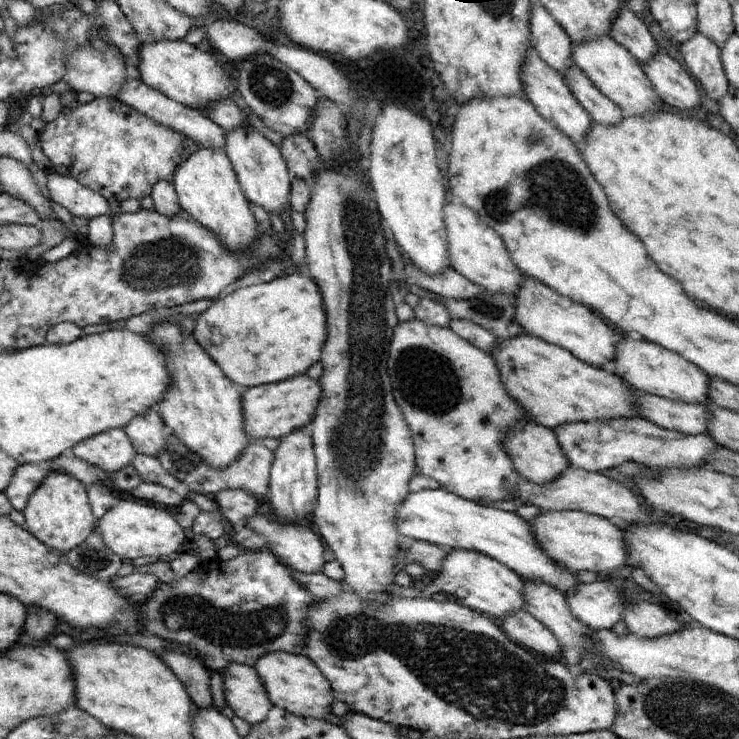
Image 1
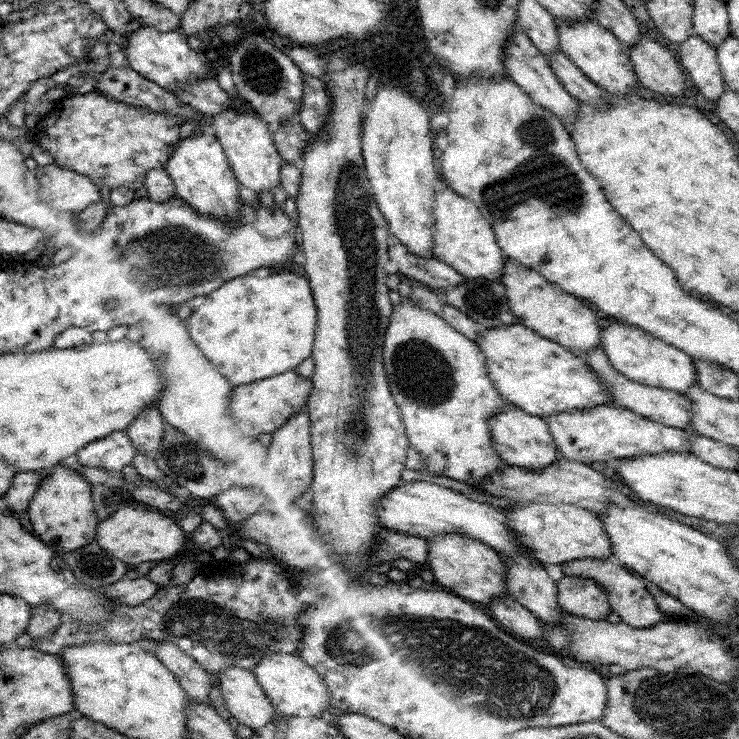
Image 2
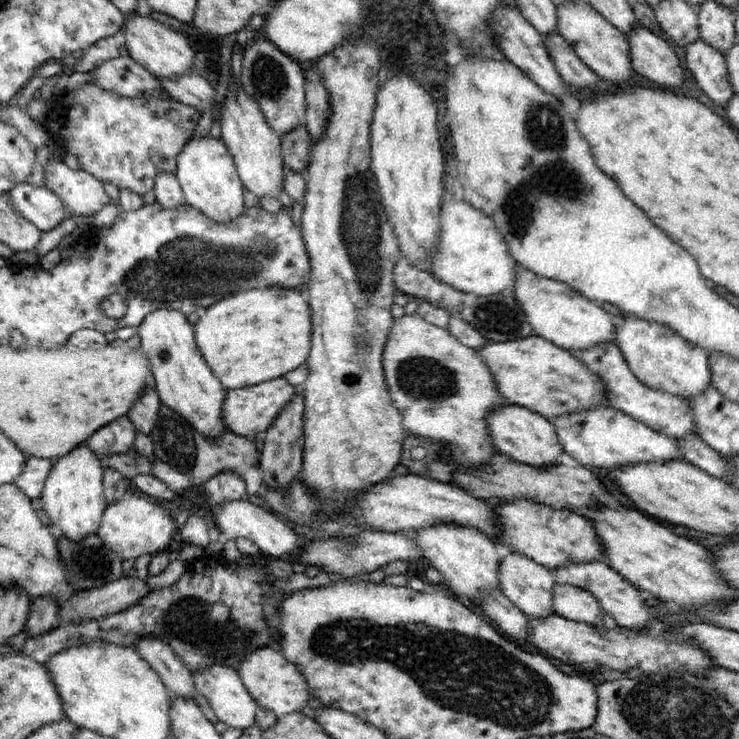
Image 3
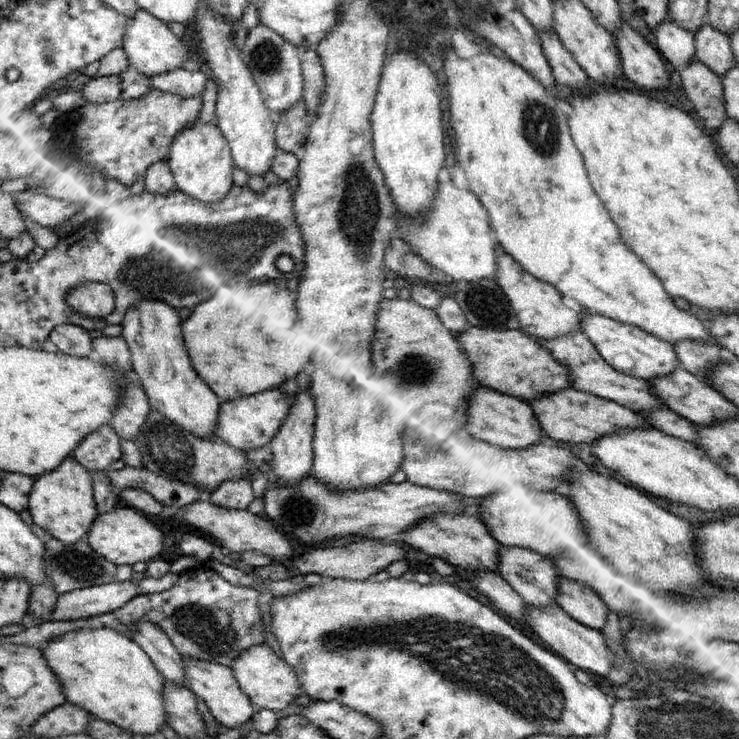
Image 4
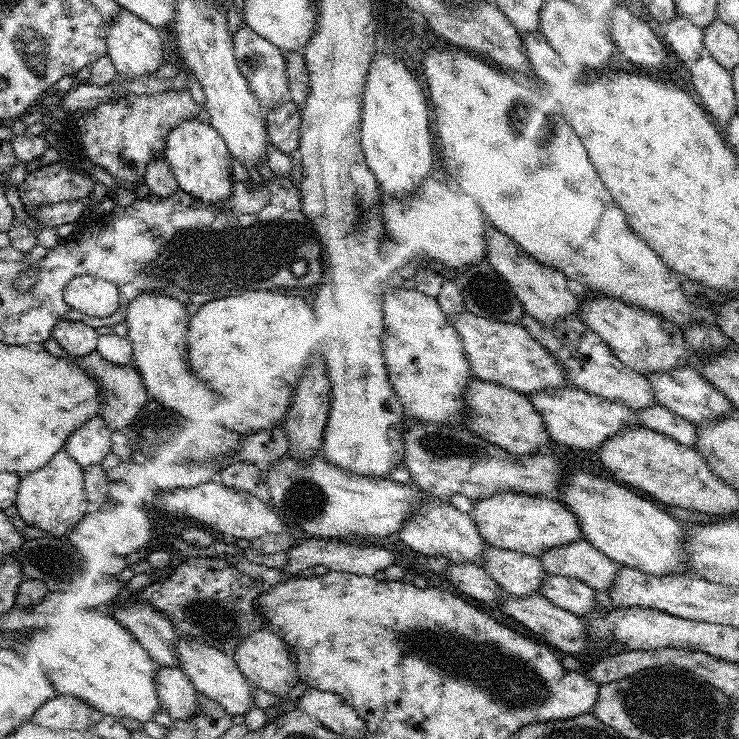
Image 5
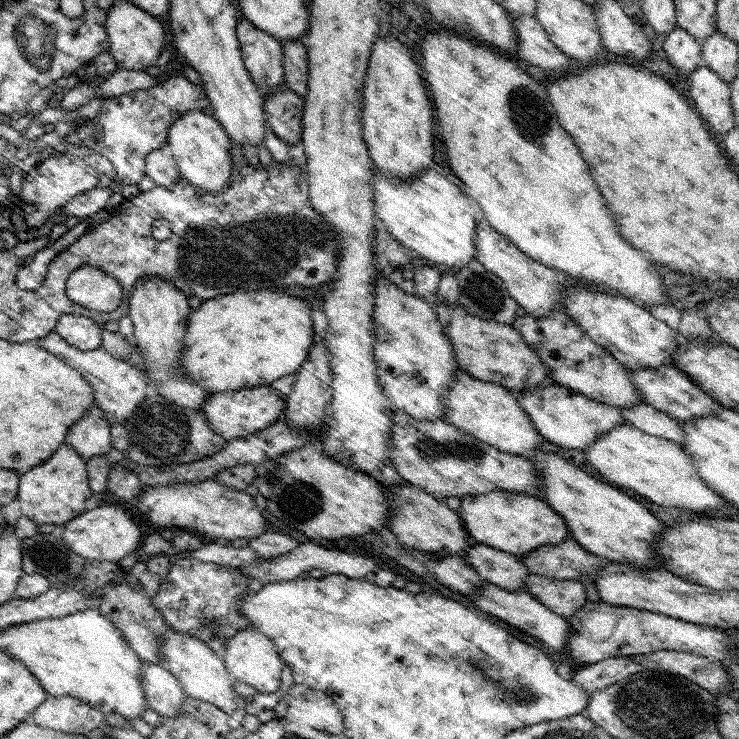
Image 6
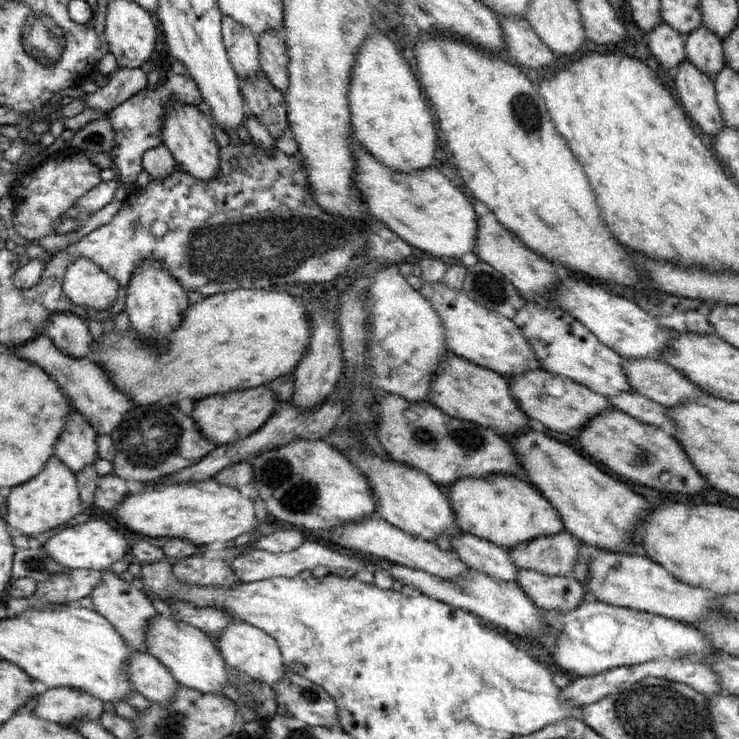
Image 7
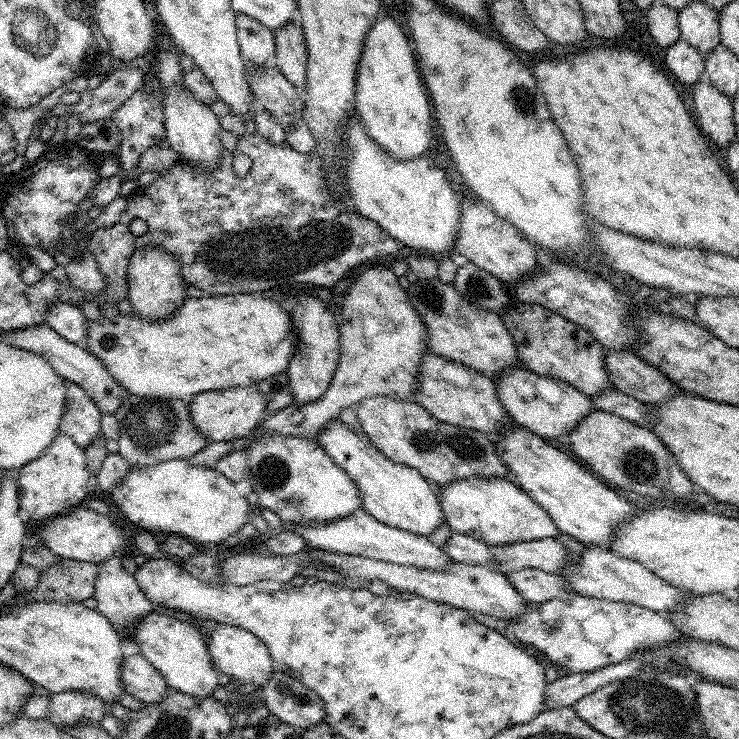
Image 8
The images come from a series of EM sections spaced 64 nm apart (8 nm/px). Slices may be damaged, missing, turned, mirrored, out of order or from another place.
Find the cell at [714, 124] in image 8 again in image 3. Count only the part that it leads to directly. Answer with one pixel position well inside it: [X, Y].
[707, 66]

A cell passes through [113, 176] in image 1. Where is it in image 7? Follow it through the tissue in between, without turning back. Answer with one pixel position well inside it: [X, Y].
[138, 122]

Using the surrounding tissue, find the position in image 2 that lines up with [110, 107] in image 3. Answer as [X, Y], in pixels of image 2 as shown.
[102, 114]

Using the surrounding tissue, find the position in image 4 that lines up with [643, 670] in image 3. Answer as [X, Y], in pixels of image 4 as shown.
[664, 691]

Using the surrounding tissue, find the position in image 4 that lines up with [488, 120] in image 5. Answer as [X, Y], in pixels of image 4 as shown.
[497, 107]

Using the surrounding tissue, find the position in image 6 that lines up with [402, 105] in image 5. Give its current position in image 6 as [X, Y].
[405, 101]

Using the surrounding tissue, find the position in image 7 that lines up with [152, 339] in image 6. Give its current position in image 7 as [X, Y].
[149, 343]

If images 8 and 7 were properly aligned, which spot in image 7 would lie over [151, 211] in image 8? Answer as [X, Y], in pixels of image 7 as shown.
[149, 209]

